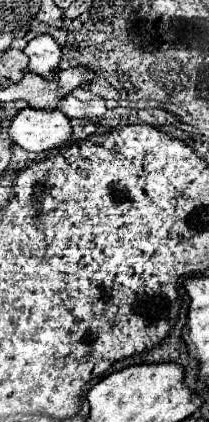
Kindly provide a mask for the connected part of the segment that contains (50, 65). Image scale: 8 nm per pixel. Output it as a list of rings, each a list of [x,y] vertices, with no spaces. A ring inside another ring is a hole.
[[[41,34],[27,44],[25,54],[29,58],[29,70],[49,80],[59,66],[61,46],[49,34]]]

